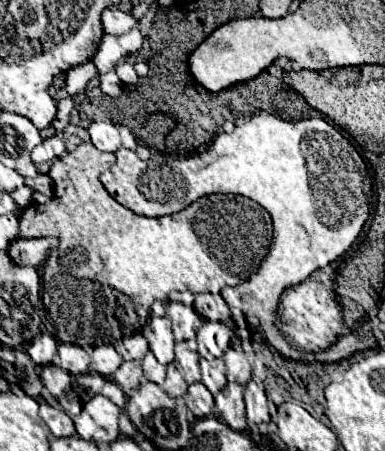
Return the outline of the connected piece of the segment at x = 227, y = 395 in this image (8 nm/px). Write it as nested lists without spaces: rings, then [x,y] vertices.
[[[227,383],[225,389],[221,389],[215,395],[215,405],[219,409],[221,419],[237,431],[247,429],[247,417],[245,417],[245,403],[243,403],[243,385],[239,383]]]

